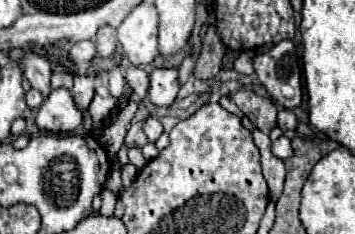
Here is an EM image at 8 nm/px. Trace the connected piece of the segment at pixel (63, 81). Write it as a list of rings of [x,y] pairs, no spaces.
[[[53,73],[53,75],[51,75],[51,89],[63,87],[67,90],[71,90],[73,84],[73,75],[69,75],[69,73]]]

